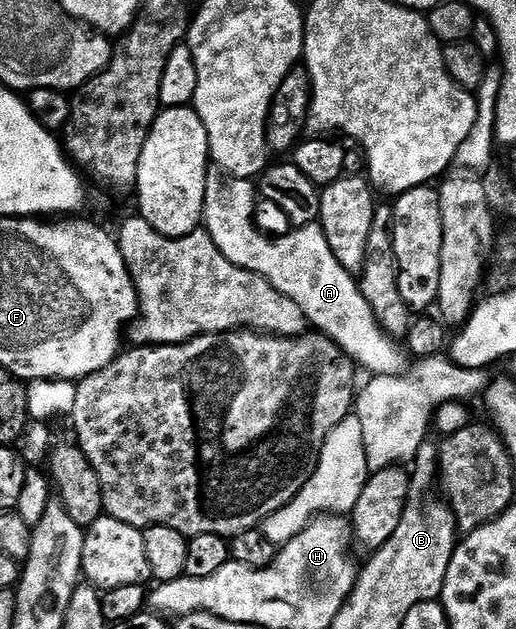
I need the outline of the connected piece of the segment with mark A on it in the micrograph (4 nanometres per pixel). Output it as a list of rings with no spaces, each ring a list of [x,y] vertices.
[[[213,170],[207,175],[205,182],[205,206],[203,207],[203,224],[205,230],[217,242],[217,250],[233,262],[233,266],[241,266],[261,278],[265,278],[285,298],[293,298],[297,306],[307,315],[308,325],[327,336],[341,349],[346,356],[350,356],[360,369],[368,368],[371,376],[401,376],[408,371],[409,360],[402,352],[400,345],[392,340],[389,334],[377,322],[369,302],[365,302],[365,294],[361,294],[359,282],[356,277],[350,276],[337,262],[333,250],[329,250],[329,238],[325,238],[323,229],[318,224],[310,224],[304,228],[294,229],[282,240],[279,236],[266,236],[255,225],[255,200],[257,201],[257,188],[250,180],[242,180],[230,176],[228,172]]]

